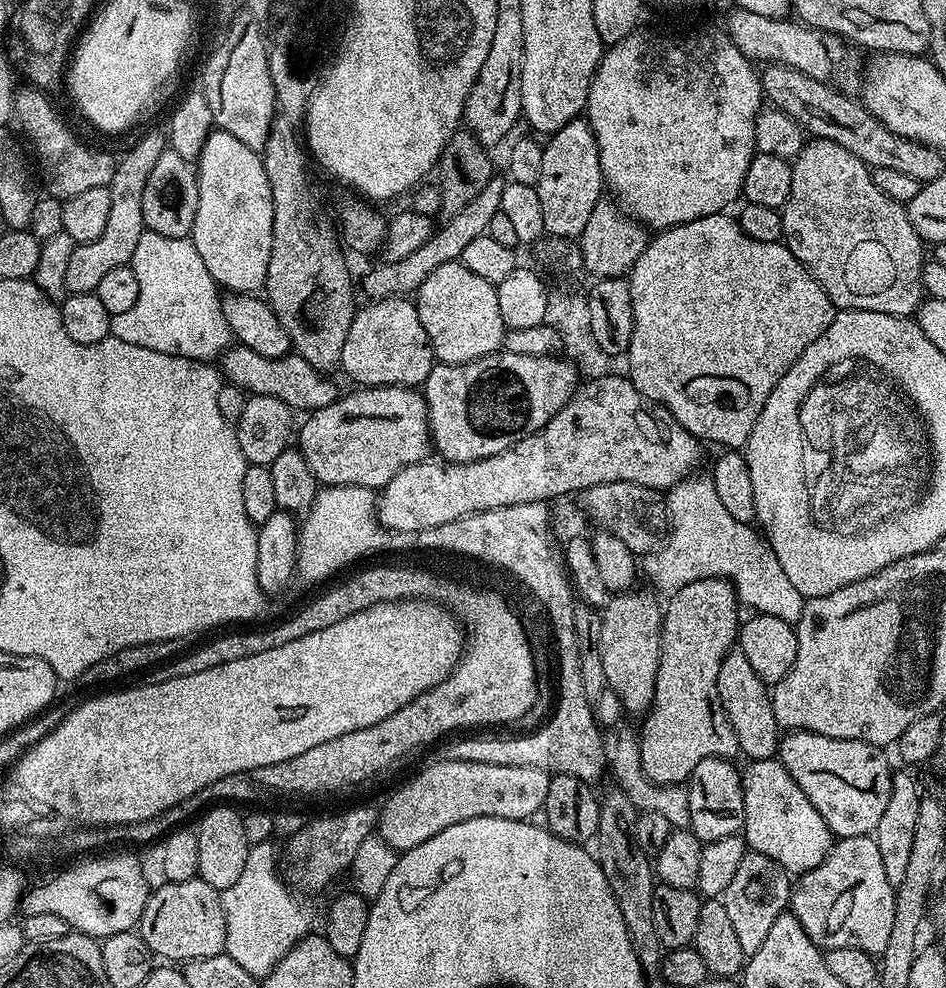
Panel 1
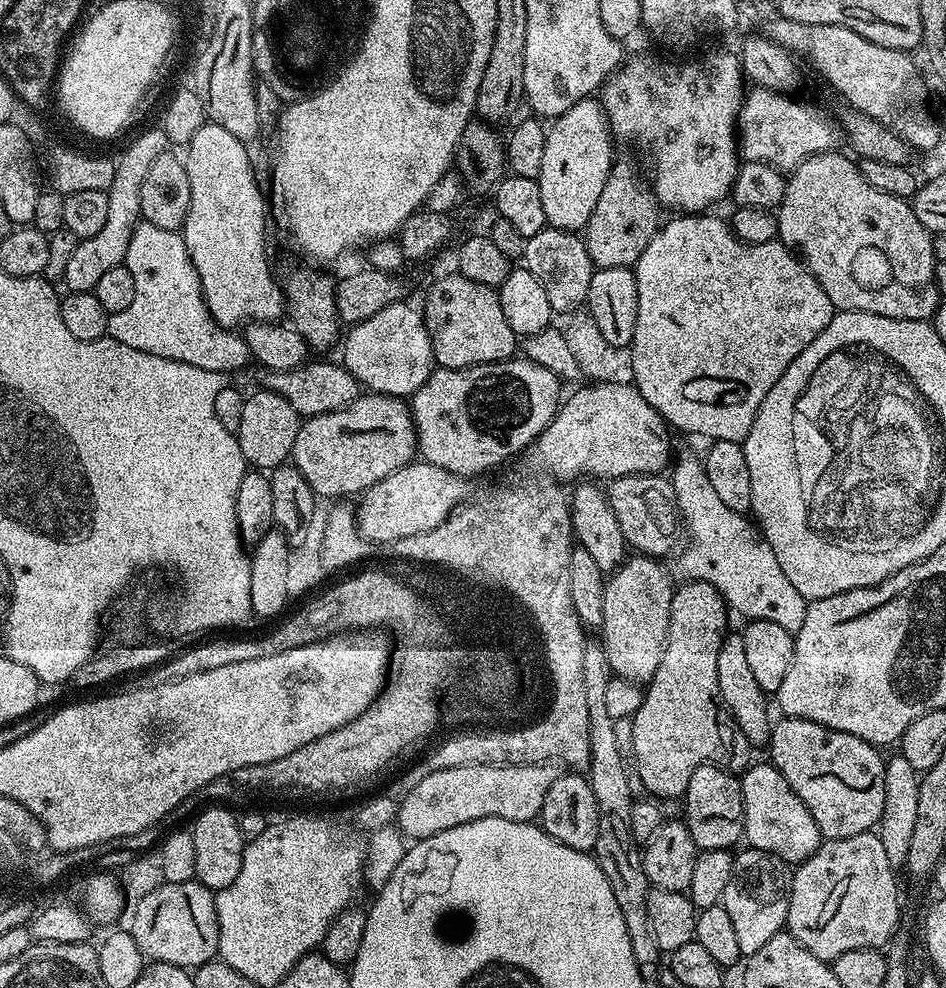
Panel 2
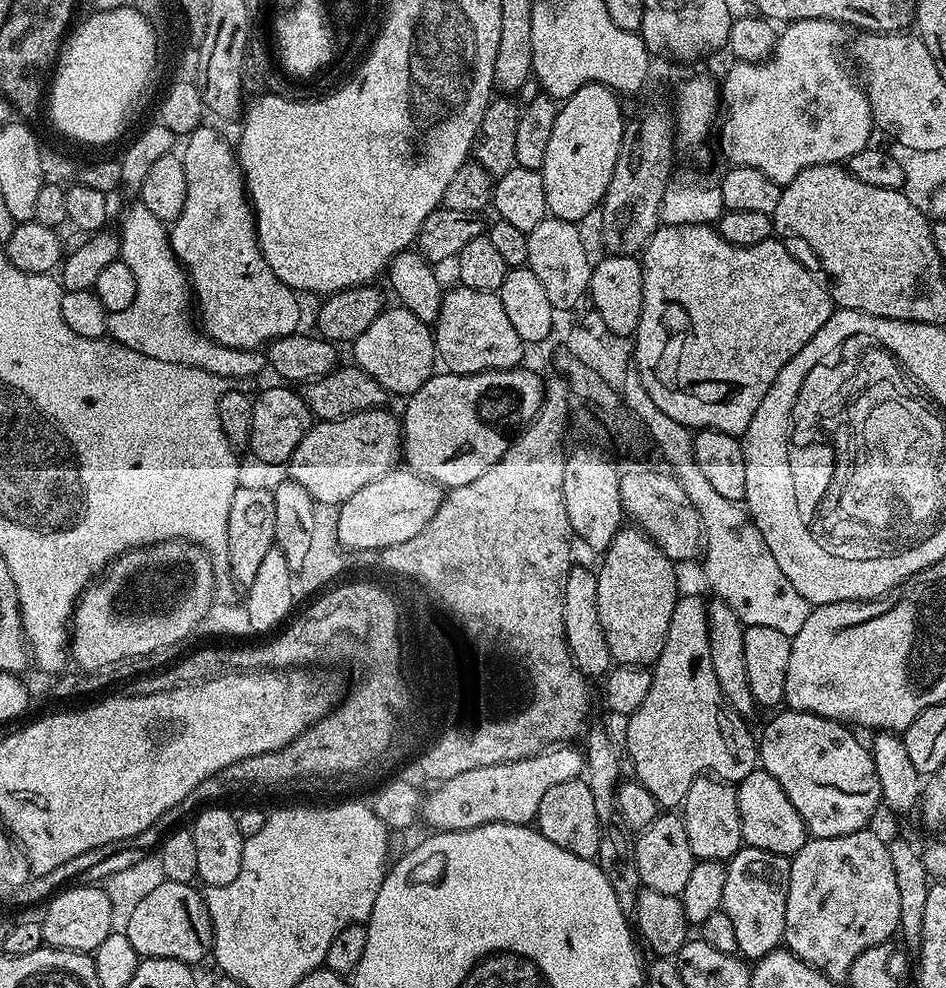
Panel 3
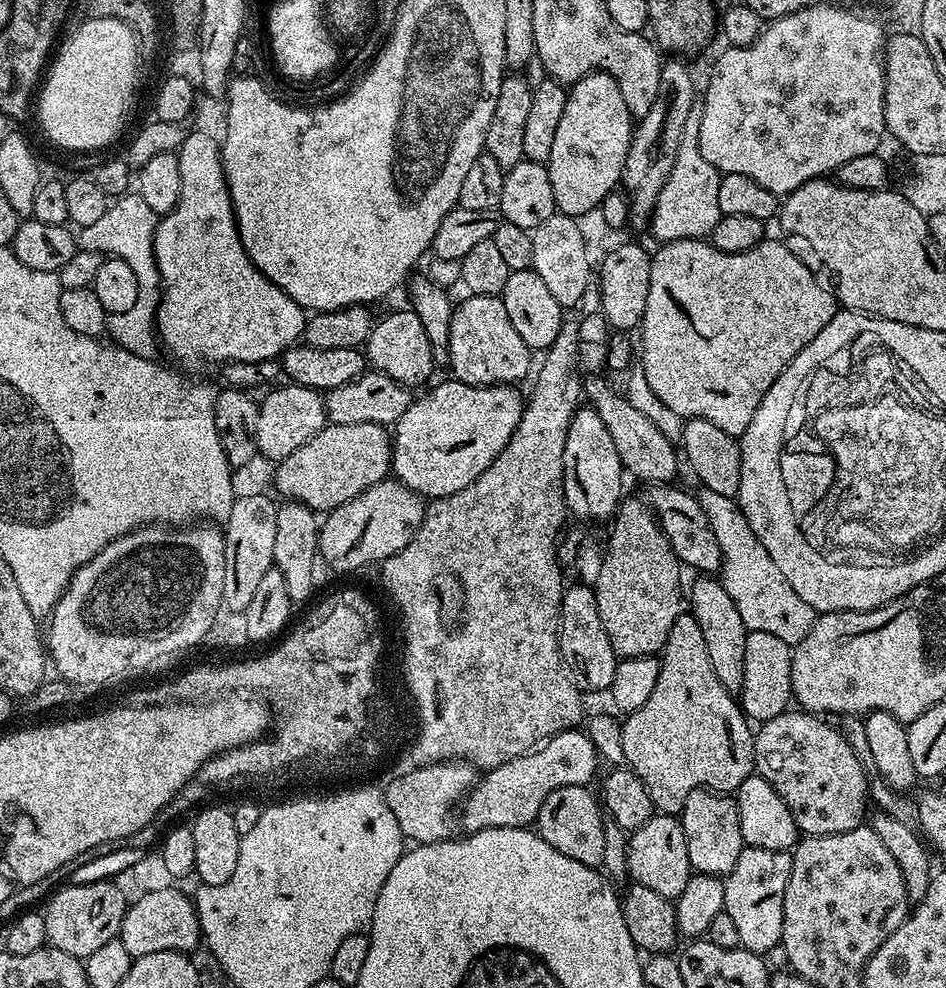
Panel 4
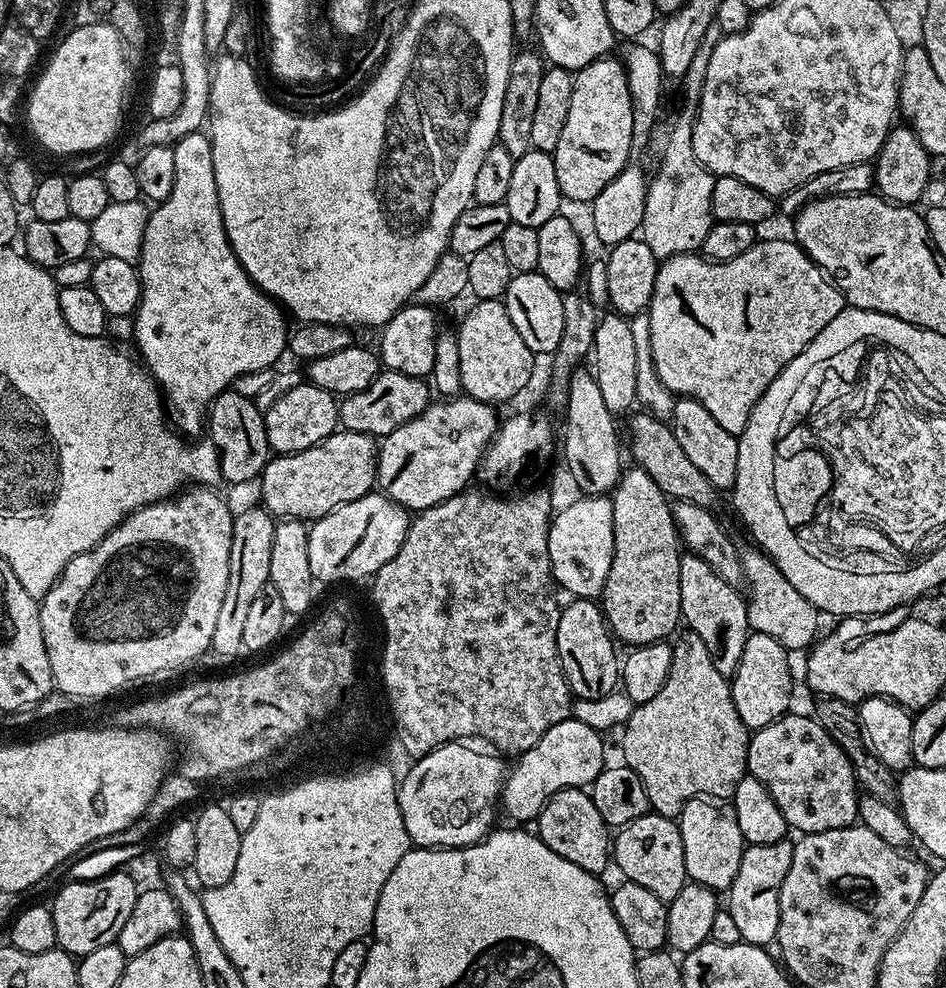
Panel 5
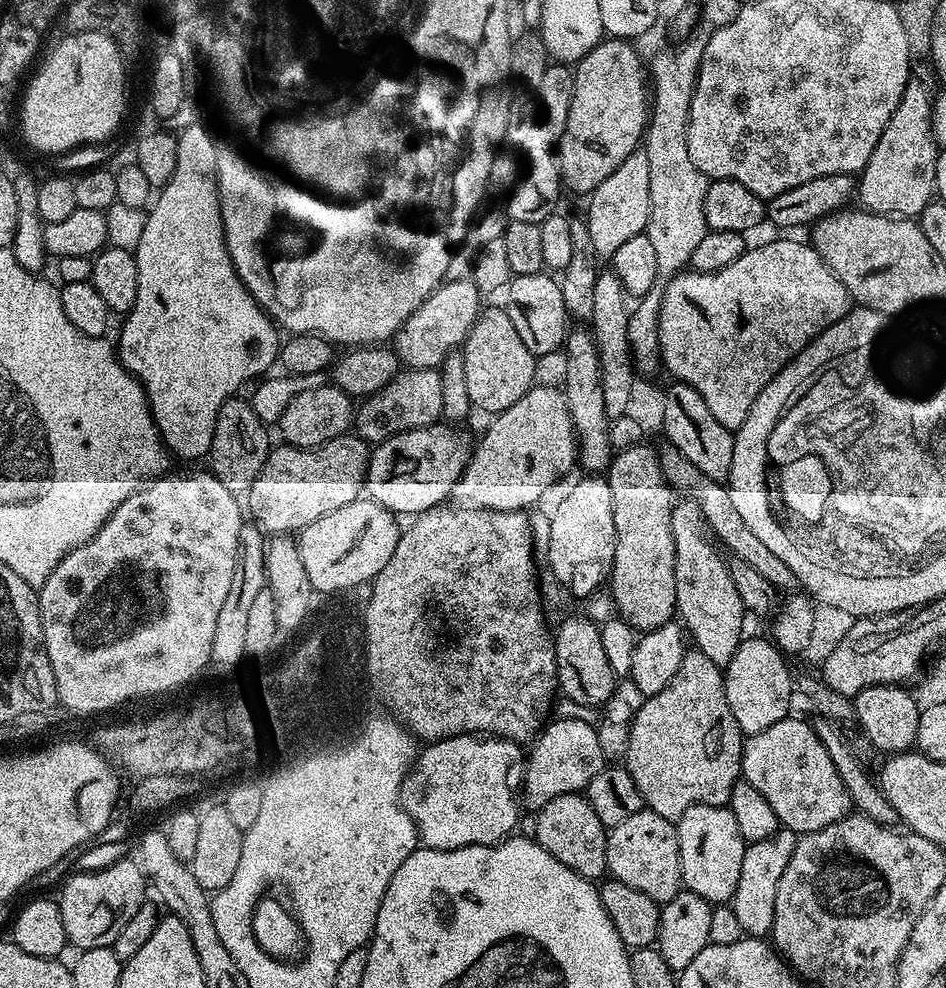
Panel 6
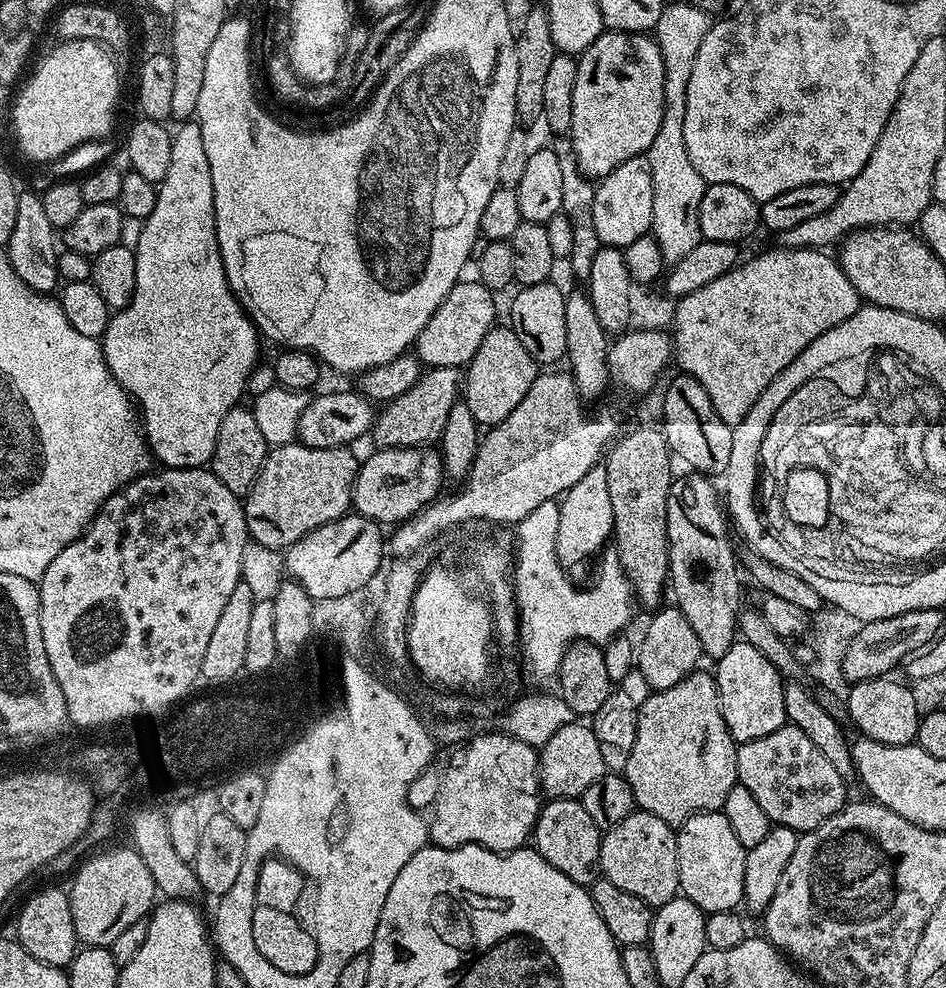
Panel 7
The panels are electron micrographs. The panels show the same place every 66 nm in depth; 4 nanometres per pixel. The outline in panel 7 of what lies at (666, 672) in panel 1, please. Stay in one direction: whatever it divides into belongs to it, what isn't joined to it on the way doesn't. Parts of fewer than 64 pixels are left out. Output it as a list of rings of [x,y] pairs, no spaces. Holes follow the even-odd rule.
[[[697,670],[664,692],[653,691],[637,714],[637,734],[622,771],[630,782],[637,809],[678,826],[696,812],[723,809],[736,779],[737,742],[722,718],[711,671]]]

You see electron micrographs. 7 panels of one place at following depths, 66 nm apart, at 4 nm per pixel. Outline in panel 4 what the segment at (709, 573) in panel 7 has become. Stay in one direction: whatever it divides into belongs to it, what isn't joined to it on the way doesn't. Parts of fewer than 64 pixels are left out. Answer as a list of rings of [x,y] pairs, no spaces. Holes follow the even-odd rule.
[[[704,574],[692,584],[692,608],[690,614],[698,622],[702,630],[702,638],[706,638],[706,651],[710,654],[710,666],[714,666],[714,674],[718,674],[718,682],[726,686],[726,690],[736,694],[744,681],[744,663],[746,662],[746,638],[749,630],[742,622],[742,614],[738,614],[738,606],[734,606],[734,598],[726,594],[719,579]]]

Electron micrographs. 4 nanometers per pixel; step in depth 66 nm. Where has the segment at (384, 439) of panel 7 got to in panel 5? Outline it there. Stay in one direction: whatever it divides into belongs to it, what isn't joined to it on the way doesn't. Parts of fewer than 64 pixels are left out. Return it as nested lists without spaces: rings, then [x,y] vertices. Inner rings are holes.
[[[382,370],[366,390],[358,390],[356,394],[350,394],[339,401],[340,406],[340,424],[349,432],[361,432],[373,438],[383,438],[389,436],[398,426],[410,422],[418,414],[422,414],[429,406],[430,384],[427,379],[419,376],[407,376],[401,372],[389,372]]]

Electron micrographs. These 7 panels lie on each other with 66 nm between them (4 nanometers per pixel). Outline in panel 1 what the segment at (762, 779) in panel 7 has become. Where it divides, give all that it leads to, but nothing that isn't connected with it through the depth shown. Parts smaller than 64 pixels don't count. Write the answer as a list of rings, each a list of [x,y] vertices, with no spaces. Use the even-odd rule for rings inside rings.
[[[792,730],[781,739],[778,749],[780,765],[787,770],[790,778],[798,782],[802,794],[810,798],[810,806],[822,814],[822,822],[831,830],[833,837],[867,836],[875,833],[878,818],[886,810],[886,802],[890,802],[890,786],[894,768],[888,765],[881,749],[874,744],[867,744],[861,740],[847,740],[846,738],[826,738],[822,734]]]

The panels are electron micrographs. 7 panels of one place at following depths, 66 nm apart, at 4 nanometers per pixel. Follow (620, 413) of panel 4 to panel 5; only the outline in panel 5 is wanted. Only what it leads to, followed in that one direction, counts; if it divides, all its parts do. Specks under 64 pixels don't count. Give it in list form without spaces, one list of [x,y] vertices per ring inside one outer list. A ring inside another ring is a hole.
[[[640,410],[637,413],[637,416],[627,417],[628,440],[626,436],[627,447],[628,444],[632,447],[632,456],[636,459],[633,460],[635,467],[646,470],[646,474],[654,478],[658,490],[662,490],[673,501],[685,500],[711,509],[718,496],[718,489],[710,482],[710,478],[706,478],[706,474],[702,474],[702,470],[698,470],[698,466],[694,466],[694,462],[690,462],[689,456],[682,451],[678,438],[674,438],[671,427],[648,412]]]

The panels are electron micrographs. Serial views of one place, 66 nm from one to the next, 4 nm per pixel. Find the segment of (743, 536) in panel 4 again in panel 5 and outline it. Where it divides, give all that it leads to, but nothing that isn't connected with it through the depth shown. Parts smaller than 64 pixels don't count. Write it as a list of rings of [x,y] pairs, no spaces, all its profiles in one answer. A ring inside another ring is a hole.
[[[751,547],[739,553],[744,571],[744,584],[746,589],[748,588],[746,599],[749,629],[752,632],[770,634],[770,638],[777,640],[783,648],[795,650],[795,648],[805,647],[804,649],[807,649],[821,631],[819,628],[822,613],[810,602],[806,602],[806,598],[802,598],[802,594],[798,594],[798,590],[794,590],[790,582],[786,582],[782,570],[778,570],[775,562],[764,555],[759,547]]]

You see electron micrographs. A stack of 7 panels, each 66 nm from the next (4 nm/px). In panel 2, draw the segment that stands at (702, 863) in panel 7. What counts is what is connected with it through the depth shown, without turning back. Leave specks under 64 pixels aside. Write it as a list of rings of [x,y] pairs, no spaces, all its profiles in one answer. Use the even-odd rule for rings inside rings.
[[[715,764],[698,766],[694,774],[690,774],[682,803],[682,820],[688,825],[697,849],[706,852],[723,848],[732,850],[737,847],[736,843],[741,843],[744,835],[744,799],[739,775],[718,768]]]

